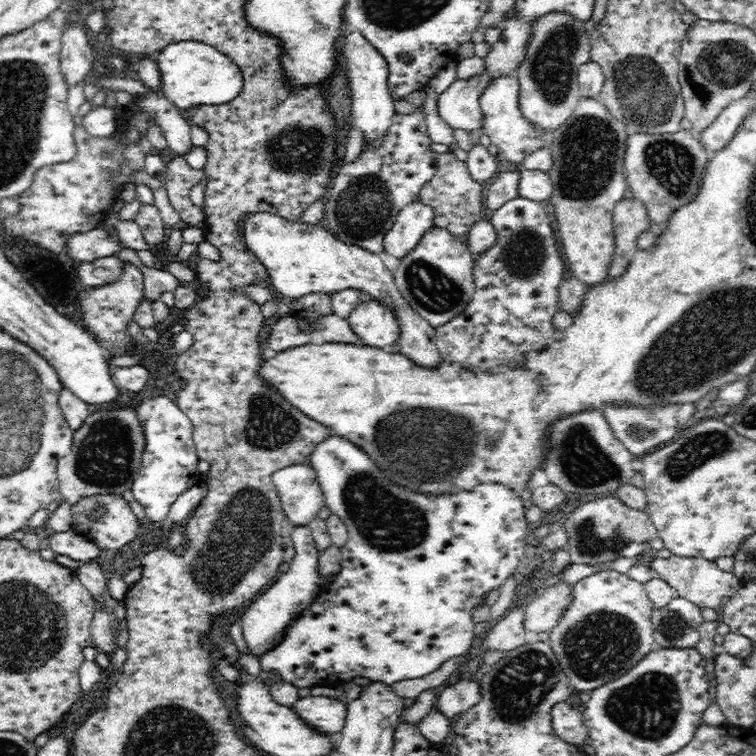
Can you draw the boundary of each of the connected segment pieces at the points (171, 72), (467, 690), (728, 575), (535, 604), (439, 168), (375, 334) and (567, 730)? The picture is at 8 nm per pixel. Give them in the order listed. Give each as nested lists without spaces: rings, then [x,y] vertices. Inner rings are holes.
[[[200,41],[168,44],[153,58],[160,70],[160,94],[166,95],[179,109],[226,104],[235,99],[244,86],[241,69],[223,52]]]
[[[461,679],[453,685],[439,689],[435,708],[450,719],[478,704],[481,696],[480,680]]]
[[[672,555],[669,558],[654,558],[650,564],[654,569],[656,576],[660,580],[666,581],[676,592],[678,597],[685,598],[696,607],[714,609],[720,614],[722,608],[720,600],[724,596],[731,597],[735,592],[742,588],[741,579],[739,579],[732,571],[726,572],[720,568],[712,560],[704,558],[686,558]]]
[[[558,581],[542,595],[530,599],[525,608],[524,629],[549,633],[560,621],[562,614],[572,604],[572,584]]]
[[[452,150],[435,154],[435,171],[432,178],[418,193],[417,200],[434,211],[434,226],[449,230],[454,236],[465,239],[474,223],[487,219],[489,213],[484,206],[486,186],[472,179],[467,164],[459,160]]]
[[[376,300],[358,304],[347,321],[362,345],[382,349],[399,339],[399,321],[395,318],[395,312]]]
[[[579,693],[571,694],[566,700],[551,708],[552,728],[560,739],[568,744],[582,746],[589,736],[584,726],[585,704],[580,701]]]

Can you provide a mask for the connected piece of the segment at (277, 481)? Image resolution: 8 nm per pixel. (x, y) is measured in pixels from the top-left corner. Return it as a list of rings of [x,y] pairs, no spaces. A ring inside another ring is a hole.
[[[308,462],[281,468],[272,476],[285,516],[292,526],[308,525],[325,509],[314,467]]]

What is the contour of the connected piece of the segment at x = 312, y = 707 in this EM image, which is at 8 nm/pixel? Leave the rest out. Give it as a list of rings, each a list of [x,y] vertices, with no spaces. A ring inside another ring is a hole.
[[[313,695],[299,697],[291,708],[312,729],[326,735],[340,732],[347,718],[347,705],[334,697]]]

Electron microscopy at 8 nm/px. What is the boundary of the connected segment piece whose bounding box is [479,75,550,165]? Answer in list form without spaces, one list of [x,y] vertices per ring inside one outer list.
[[[500,75],[490,81],[481,92],[479,105],[483,112],[481,135],[490,137],[492,144],[499,148],[500,154],[506,156],[513,164],[520,164],[531,152],[549,145],[549,135],[538,129],[521,115],[519,109],[519,80],[515,75]]]

